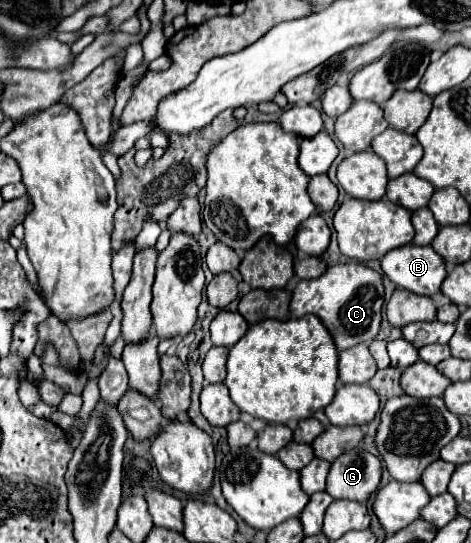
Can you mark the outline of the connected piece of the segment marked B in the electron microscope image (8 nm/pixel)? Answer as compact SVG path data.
M408 243L404 247L388 251L388 255L382 257L382 271L398 287L408 289L408 291L418 293L418 295L428 295L428 297L434 295L440 289L440 285L442 285L442 281L446 277L446 265L438 257L438 253L430 245L428 247L418 247L414 243Z

